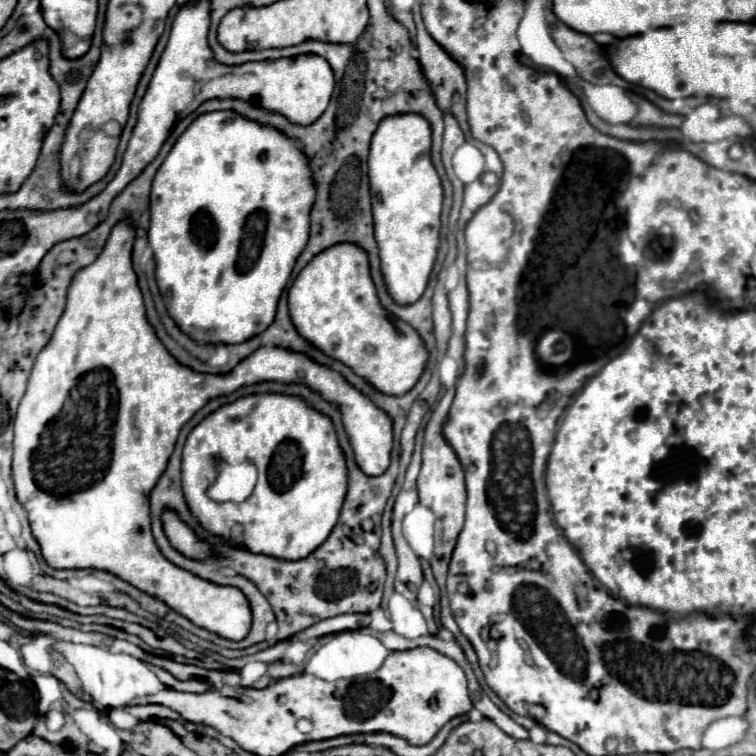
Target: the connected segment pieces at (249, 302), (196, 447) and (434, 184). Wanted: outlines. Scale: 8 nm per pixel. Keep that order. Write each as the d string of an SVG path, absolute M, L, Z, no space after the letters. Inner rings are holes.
M205 112L193 120L193 124L179 136L169 156L157 170L151 188L151 226L149 226L149 246L155 254L155 278L159 290L163 294L165 306L177 326L189 334L197 342L213 342L213 344L239 344L249 340L251 336L261 334L275 318L279 296L291 276L297 256L303 252L309 240L309 208L313 208L313 172L309 172L309 164L305 164L305 156L301 156L301 148L297 148L295 140L281 136L281 132L273 132L273 128L265 128L265 124L257 124L255 120L245 120L245 116L237 116L237 112Z
M247 394L231 404L219 406L187 436L183 448L183 492L193 516L197 516L201 526L211 534L217 534L225 542L257 554L299 560L323 544L337 524L347 494L345 454L337 442L337 432L331 418L311 408L299 396ZM221 454L243 456L243 460L251 460L259 470L259 480L253 494L241 504L215 502L207 496L207 490L217 476L217 462L221 462Z
M393 114L381 120L371 140L369 186L387 290L397 304L413 304L425 292L437 258L443 204L441 180L431 164L431 128L423 116Z

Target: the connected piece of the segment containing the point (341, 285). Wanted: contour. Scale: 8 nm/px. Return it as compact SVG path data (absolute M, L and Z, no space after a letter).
M337 244L337 248L325 248L325 252L319 252L299 272L289 288L289 314L297 332L305 340L323 350L327 356L351 366L359 376L369 380L385 394L401 396L409 392L427 366L429 350L425 344L421 344L421 336L417 336L417 332L413 332L413 328L409 328L409 324L403 320L391 318L389 312L377 304L377 290L369 272L369 258L365 256L363 248L357 248L357 244Z

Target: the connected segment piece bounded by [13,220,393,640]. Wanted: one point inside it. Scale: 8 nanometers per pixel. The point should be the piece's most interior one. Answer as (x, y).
(83, 472)

